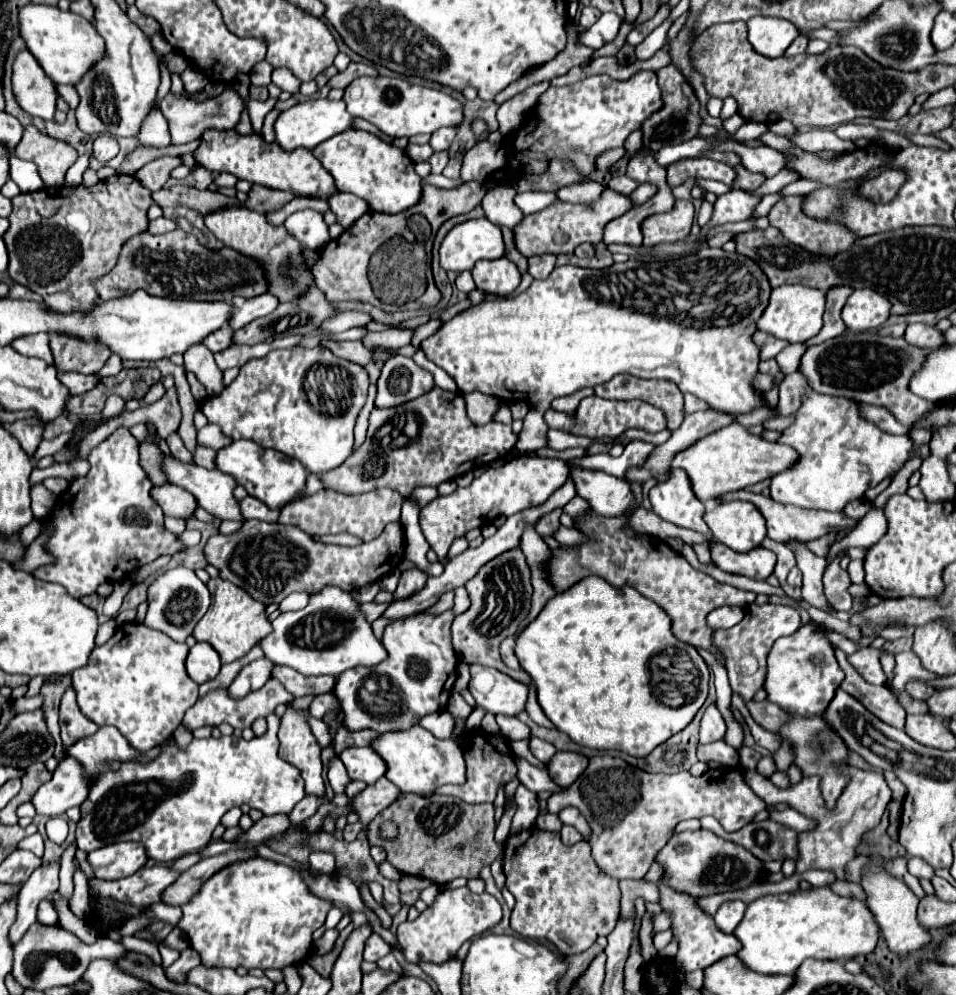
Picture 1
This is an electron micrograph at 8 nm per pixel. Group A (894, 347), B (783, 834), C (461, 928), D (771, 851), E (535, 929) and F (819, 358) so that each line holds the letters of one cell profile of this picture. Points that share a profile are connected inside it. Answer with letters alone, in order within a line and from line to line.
A F
B D
C
E

